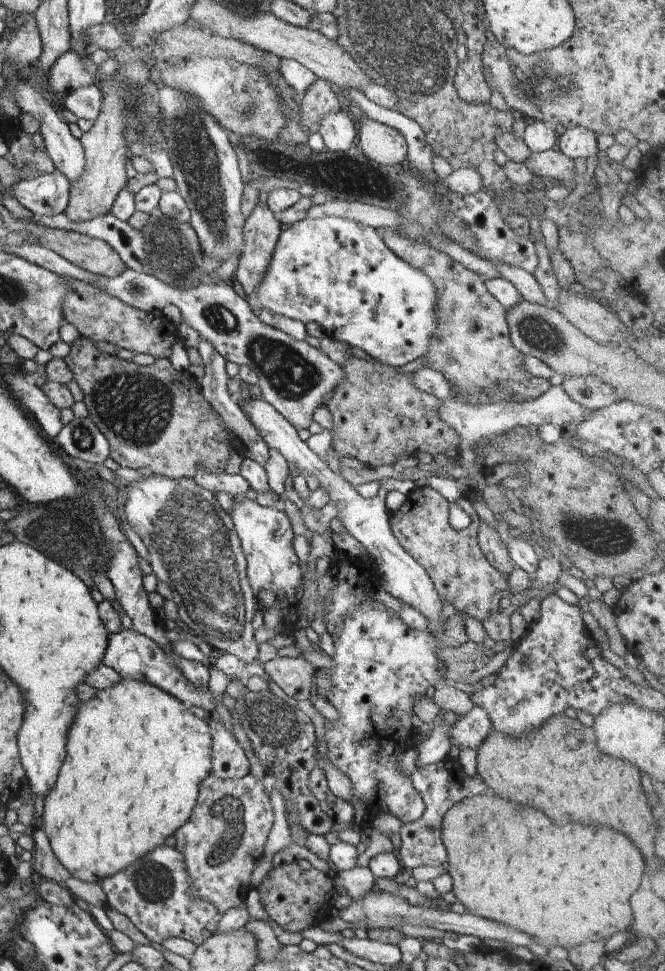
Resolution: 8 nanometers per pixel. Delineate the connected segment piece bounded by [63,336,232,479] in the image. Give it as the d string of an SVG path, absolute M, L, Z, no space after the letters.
M82 336L70 343L70 352L63 359L83 392L88 417L91 417L99 431L109 440L109 457L114 459L114 464L119 464L122 468L143 469L146 473L170 476L171 479L194 478L201 473L209 477L224 473L232 450L232 430L204 398L200 382L186 370L175 370L168 359L156 359L147 366L138 365L116 354L100 351L94 341Z

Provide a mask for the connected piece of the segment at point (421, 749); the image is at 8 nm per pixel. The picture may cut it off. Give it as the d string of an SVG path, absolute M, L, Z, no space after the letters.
M444 716L445 719L442 720L440 726L434 726L432 734L425 741L422 741L419 746L415 746L418 752L417 766L420 768L440 762L449 754L452 746L449 730L453 727L456 718Z

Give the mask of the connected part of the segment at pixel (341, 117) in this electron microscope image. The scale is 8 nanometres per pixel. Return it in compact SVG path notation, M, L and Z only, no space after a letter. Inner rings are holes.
M336 111L323 116L318 132L321 134L326 149L344 152L356 144L354 123L346 112Z

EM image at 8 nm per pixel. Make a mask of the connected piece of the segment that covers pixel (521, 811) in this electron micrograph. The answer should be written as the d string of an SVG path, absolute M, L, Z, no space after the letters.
M488 790L486 796L462 799L448 810L441 826L441 839L447 850L447 872L453 880L452 892L454 892L458 902L464 905L468 913L526 933L534 943L544 945L548 949L554 946L562 946L562 948L569 950L587 942L606 941L614 936L615 932L631 932L633 908L629 900L630 896L643 887L640 880L642 880L642 874L644 874L644 860L642 860L638 848L626 836L622 836L622 834L618 834L610 828L592 828L592 826L576 826L576 824L556 826L548 820L548 816L544 816L542 812L538 812L534 808L514 804L514 810L512 810L512 802L502 800L494 792Z

